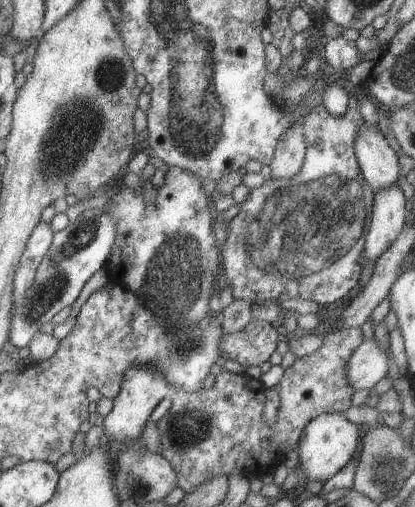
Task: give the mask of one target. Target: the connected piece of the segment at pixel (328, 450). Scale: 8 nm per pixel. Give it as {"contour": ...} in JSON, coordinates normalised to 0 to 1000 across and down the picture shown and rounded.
{"contour":[[[776,815],[757,822],[723,858],[716,874],[723,929],[749,949],[783,949],[839,915],[855,892],[865,842],[843,834],[822,815]]]}

